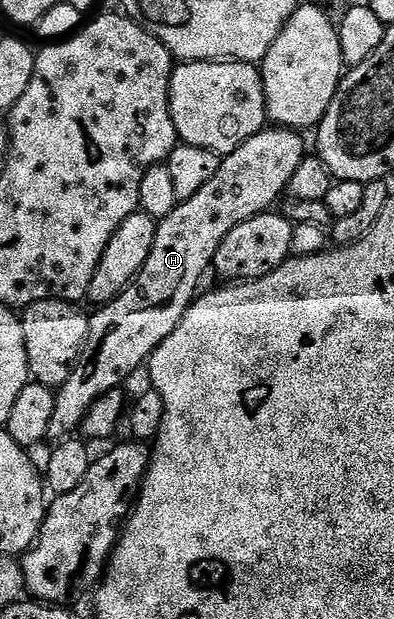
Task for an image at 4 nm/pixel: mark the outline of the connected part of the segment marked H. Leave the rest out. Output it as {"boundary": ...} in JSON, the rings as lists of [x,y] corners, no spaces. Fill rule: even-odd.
{"boundary":[[[266,128],[251,136],[235,151],[222,157],[219,172],[211,179],[200,192],[195,192],[191,200],[178,202],[175,212],[171,216],[160,219],[155,232],[155,244],[151,244],[151,256],[147,256],[147,264],[137,274],[137,278],[115,300],[106,306],[94,309],[89,319],[89,331],[85,347],[81,349],[81,357],[73,367],[71,376],[56,391],[55,416],[51,416],[49,438],[64,440],[76,435],[81,429],[81,422],[85,419],[86,412],[103,396],[103,392],[124,387],[125,381],[144,367],[149,357],[179,328],[179,320],[187,312],[187,308],[198,297],[197,285],[205,278],[205,273],[210,273],[215,252],[219,252],[219,244],[243,220],[251,220],[255,216],[272,211],[278,205],[280,194],[284,195],[289,189],[291,176],[295,176],[295,168],[307,156],[305,142],[300,133],[288,128]]]}

